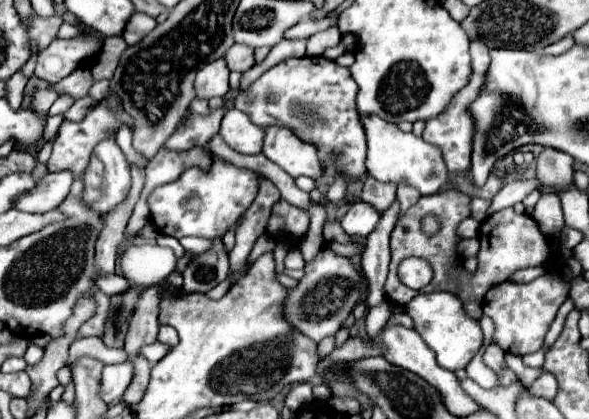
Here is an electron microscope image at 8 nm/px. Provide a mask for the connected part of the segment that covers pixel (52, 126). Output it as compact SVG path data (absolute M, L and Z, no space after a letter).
M53 115L53 117L47 117L45 131L43 134L45 143L47 143L47 141L53 139L55 135L57 135L57 131L61 123L63 123L63 115Z

